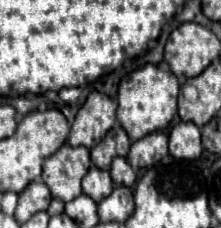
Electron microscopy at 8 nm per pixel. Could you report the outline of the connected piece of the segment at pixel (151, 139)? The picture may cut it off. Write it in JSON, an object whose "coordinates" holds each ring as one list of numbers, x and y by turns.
{"coordinates":[[152,132,132,144,126,160,128,164,132,164,132,168,140,170,152,166,166,154,168,154,168,136,164,132]]}

